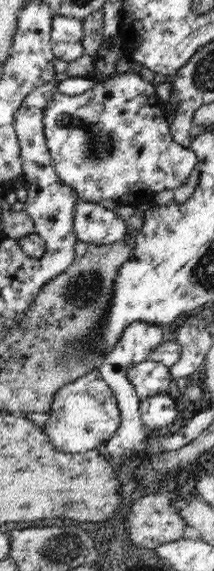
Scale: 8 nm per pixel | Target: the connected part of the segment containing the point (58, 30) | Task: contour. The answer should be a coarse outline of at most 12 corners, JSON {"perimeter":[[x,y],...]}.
{"perimeter":[[54,17],[55,57],[74,62],[85,54],[83,22]]}

